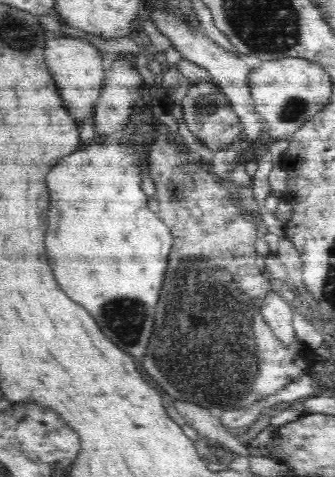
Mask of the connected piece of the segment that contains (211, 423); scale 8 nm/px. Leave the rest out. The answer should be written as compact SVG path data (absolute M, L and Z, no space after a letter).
M175 402L174 404L185 423L195 429L201 438L219 441L229 452L236 452L241 456L248 456L247 444L237 439L235 433L227 431L217 417L213 417L207 408L189 404L188 402Z

